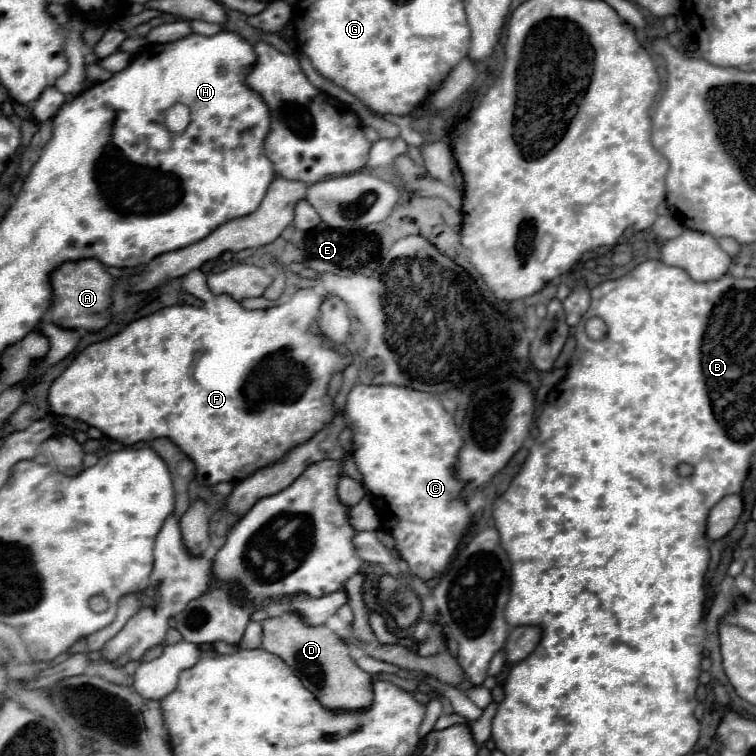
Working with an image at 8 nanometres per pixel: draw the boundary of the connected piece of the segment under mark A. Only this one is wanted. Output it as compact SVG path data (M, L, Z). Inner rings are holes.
M97 259L83 261L67 261L53 269L51 273L51 289L53 303L51 315L53 323L65 329L103 329L109 323L109 307L111 307L111 291L113 279L105 271L105 265Z

